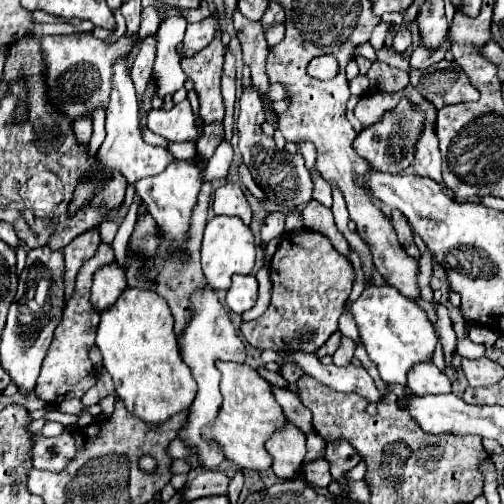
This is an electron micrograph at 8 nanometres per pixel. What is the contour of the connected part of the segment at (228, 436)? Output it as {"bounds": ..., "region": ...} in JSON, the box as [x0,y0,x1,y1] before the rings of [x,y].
{"bounds":[204,360,288,472],"region":[[[218,360],[216,366],[222,372],[220,392],[224,396],[224,402],[222,402],[216,422],[208,430],[204,430],[204,434],[220,442],[220,446],[224,446],[226,458],[232,460],[236,466],[240,466],[242,470],[252,470],[252,472],[268,470],[272,466],[272,456],[264,448],[264,442],[288,422],[288,418],[284,416],[284,410],[274,400],[272,384],[264,380],[248,364]]]}

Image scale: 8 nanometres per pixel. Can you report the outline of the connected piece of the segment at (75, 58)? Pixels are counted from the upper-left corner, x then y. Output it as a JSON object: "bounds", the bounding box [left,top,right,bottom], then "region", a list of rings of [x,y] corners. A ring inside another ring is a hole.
{"bounds":[42,32,134,122],"region":[[[74,32],[66,36],[42,36],[42,60],[44,60],[44,82],[50,104],[72,122],[82,116],[92,116],[98,108],[106,110],[110,104],[112,90],[112,66],[118,58],[128,56],[134,36],[124,34],[114,44],[106,44],[100,38],[94,38],[92,32]]]}

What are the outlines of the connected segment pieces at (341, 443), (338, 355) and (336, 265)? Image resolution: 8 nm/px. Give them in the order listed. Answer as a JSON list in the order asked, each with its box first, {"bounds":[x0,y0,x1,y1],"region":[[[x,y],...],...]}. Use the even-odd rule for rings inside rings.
[{"bounds":[324,438,360,482],"region":[[[340,438],[336,442],[328,442],[324,458],[332,464],[332,478],[334,478],[334,482],[346,480],[348,472],[360,462],[358,452],[344,438]]]},{"bounds":[334,336,356,366],"region":[[[342,336],[342,338],[340,338],[340,346],[338,346],[338,350],[334,352],[334,364],[336,364],[336,366],[350,364],[350,360],[352,360],[352,356],[354,356],[354,348],[356,348],[354,340]]]},{"bounds":[240,230,352,352],"region":[[[300,230],[300,232],[284,232],[280,248],[272,256],[270,262],[270,278],[272,278],[272,302],[268,310],[256,318],[254,322],[242,322],[240,332],[246,338],[246,342],[258,350],[272,348],[272,350],[304,350],[304,352],[316,352],[332,332],[338,330],[338,318],[344,310],[344,302],[350,296],[352,290],[352,268],[348,260],[336,252],[336,248],[330,244],[330,240],[314,230]]]}]

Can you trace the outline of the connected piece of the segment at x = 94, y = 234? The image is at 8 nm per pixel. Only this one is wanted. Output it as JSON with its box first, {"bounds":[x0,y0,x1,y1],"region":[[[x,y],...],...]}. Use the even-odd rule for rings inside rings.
{"bounds":[64,230,100,302],"region":[[[88,230],[88,232],[76,236],[76,238],[64,248],[64,256],[66,256],[64,300],[66,300],[66,302],[68,302],[68,298],[72,298],[72,294],[74,294],[76,274],[78,274],[80,266],[94,256],[98,244],[100,244],[100,234],[98,234],[98,230]]]}

